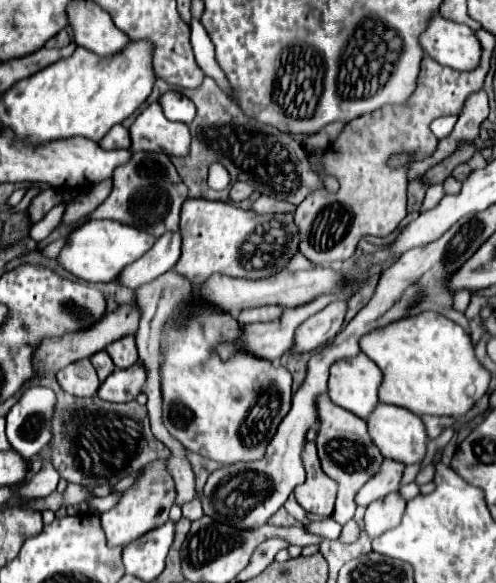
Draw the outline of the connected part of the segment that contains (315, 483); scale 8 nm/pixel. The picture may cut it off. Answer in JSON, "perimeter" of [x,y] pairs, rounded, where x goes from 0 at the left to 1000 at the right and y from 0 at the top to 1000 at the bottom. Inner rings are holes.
{"perimeter":[[[631,756],[615,760],[607,787],[619,808],[619,822],[615,828],[595,835],[595,856],[615,877],[659,887],[671,880],[675,870],[679,832],[675,825],[663,825],[663,818],[651,811]]]}

